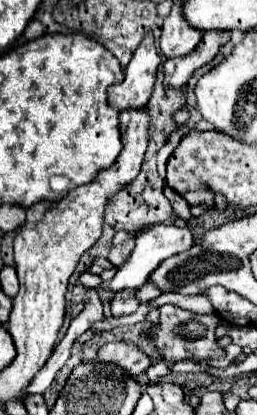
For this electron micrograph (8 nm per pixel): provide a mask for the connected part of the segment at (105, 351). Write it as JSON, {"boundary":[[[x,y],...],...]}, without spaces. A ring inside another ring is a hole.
{"boundary":[[[112,342],[112,344],[102,346],[98,350],[96,362],[106,362],[106,364],[120,366],[132,378],[140,376],[152,364],[150,358],[144,352],[140,352],[134,344],[126,344],[126,342]]]}

